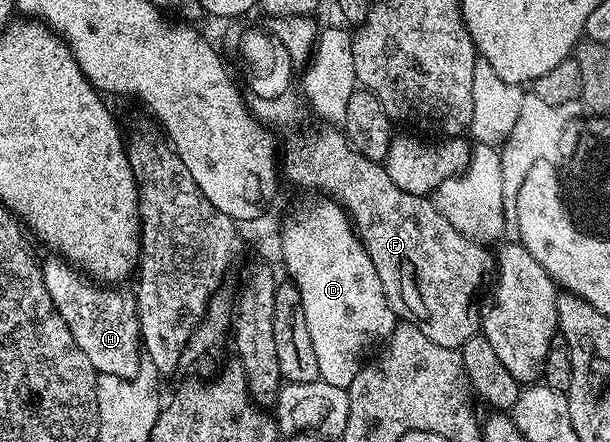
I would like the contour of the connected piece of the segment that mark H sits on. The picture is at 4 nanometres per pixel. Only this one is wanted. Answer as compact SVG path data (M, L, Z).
M50 255L47 261L41 262L44 275L44 287L48 287L48 295L52 295L52 303L56 303L56 311L68 323L68 331L72 331L72 339L76 339L76 347L92 359L92 367L99 374L119 379L134 379L139 376L138 368L144 365L144 350L142 336L138 326L138 302L133 296L121 293L121 288L107 287L102 283L95 283L86 273L79 271L71 262L58 255Z

